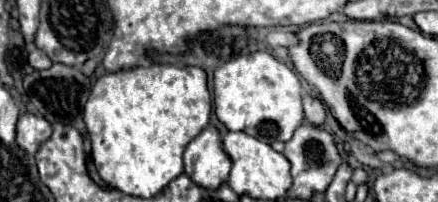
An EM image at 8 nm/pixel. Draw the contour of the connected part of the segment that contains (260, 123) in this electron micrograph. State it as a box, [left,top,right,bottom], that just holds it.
[213,51,305,143]

